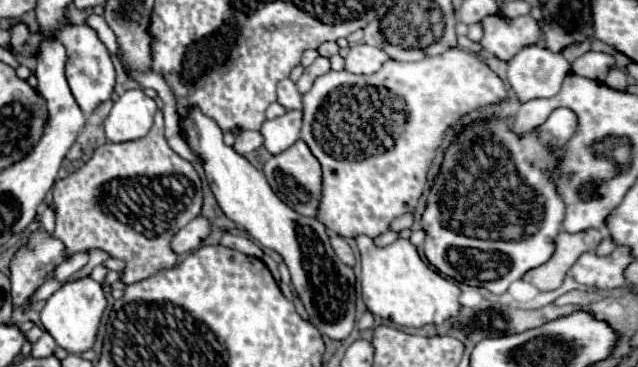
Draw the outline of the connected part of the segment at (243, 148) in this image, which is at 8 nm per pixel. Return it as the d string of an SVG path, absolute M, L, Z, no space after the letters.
M243 130L239 132L237 136L237 142L235 142L235 150L239 154L249 154L249 152L255 152L263 146L263 136L259 134L259 130Z

